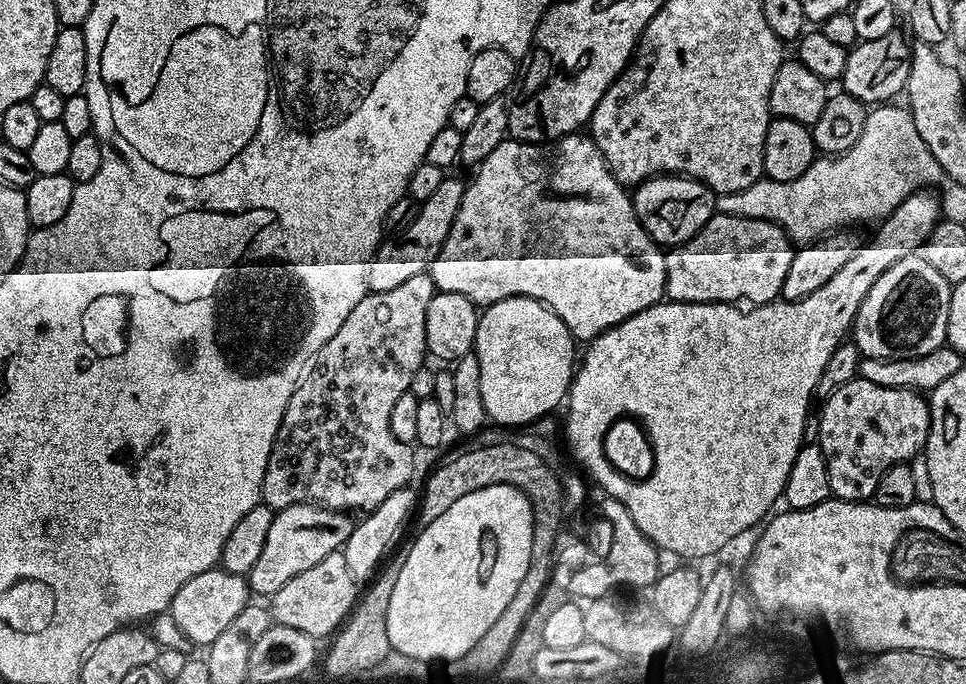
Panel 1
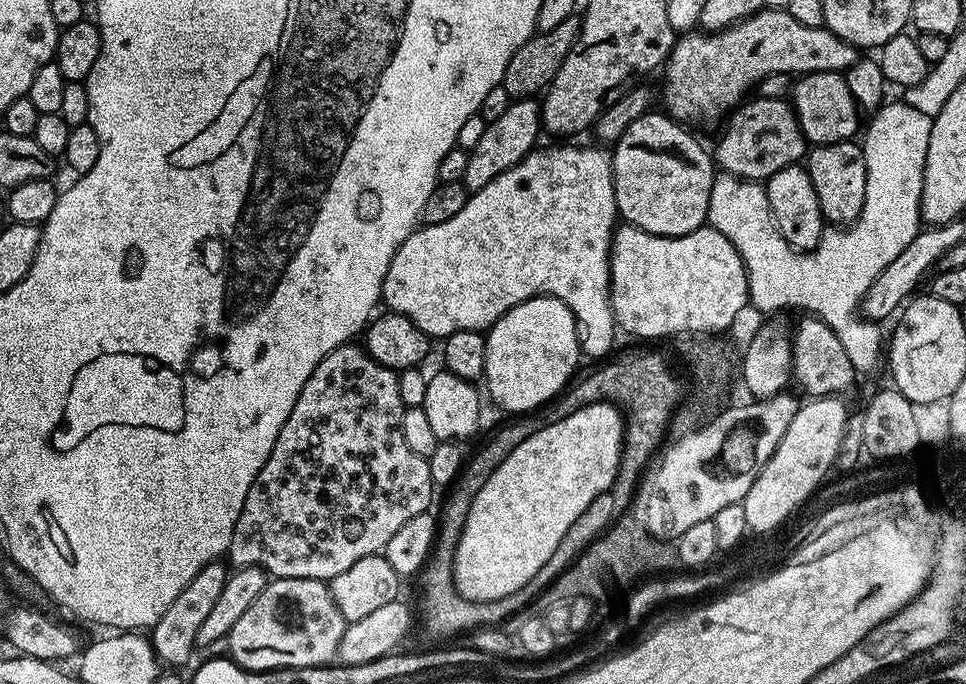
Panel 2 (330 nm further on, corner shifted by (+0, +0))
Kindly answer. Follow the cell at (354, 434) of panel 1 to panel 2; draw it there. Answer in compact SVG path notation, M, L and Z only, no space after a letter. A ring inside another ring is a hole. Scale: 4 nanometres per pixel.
M349 342L338 346L330 354L326 354L326 358L322 358L322 362L314 366L314 374L306 378L306 386L302 386L302 394L298 394L298 402L294 402L294 410L290 418L286 418L286 426L282 426L278 434L278 442L274 442L274 450L270 450L270 458L266 458L266 466L262 466L262 470L256 476L254 486L250 486L246 494L242 514L230 538L230 546L226 553L227 559L236 568L246 566L262 568L272 578L310 578L330 582L338 574L342 574L342 570L350 570L354 562L367 556L383 553L385 546L390 542L390 538L394 538L394 533L398 529L406 526L410 518L415 518L418 514L429 511L433 507L431 504L434 485L430 478L428 461L425 457L414 454L410 446L406 446L406 438L402 434L404 409L402 394L398 394L397 373L379 364L369 354L367 348L359 343Z

